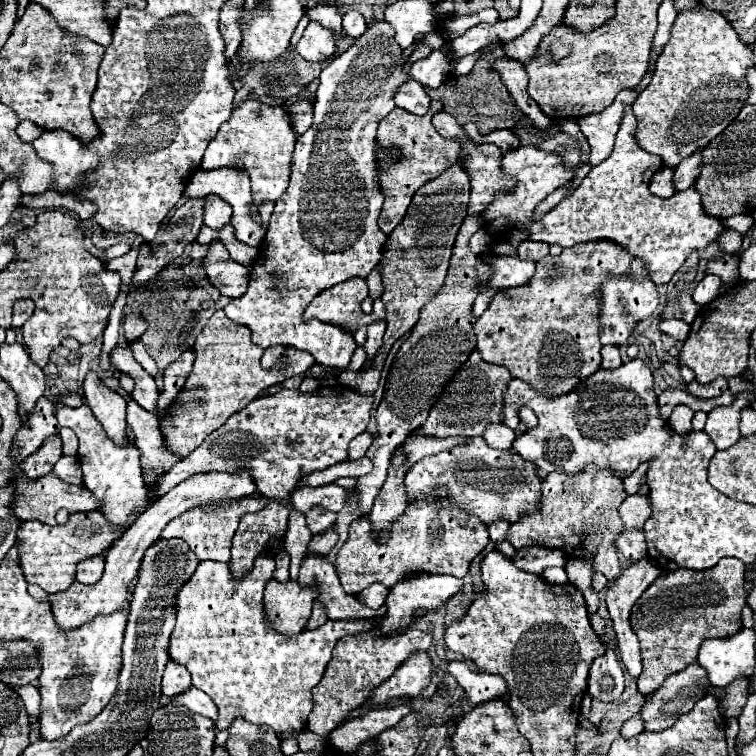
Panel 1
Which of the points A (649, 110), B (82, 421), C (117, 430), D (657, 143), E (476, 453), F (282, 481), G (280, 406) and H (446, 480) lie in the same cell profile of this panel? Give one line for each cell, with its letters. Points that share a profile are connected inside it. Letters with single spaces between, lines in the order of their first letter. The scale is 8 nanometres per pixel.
A D
B
C
E H
F G

